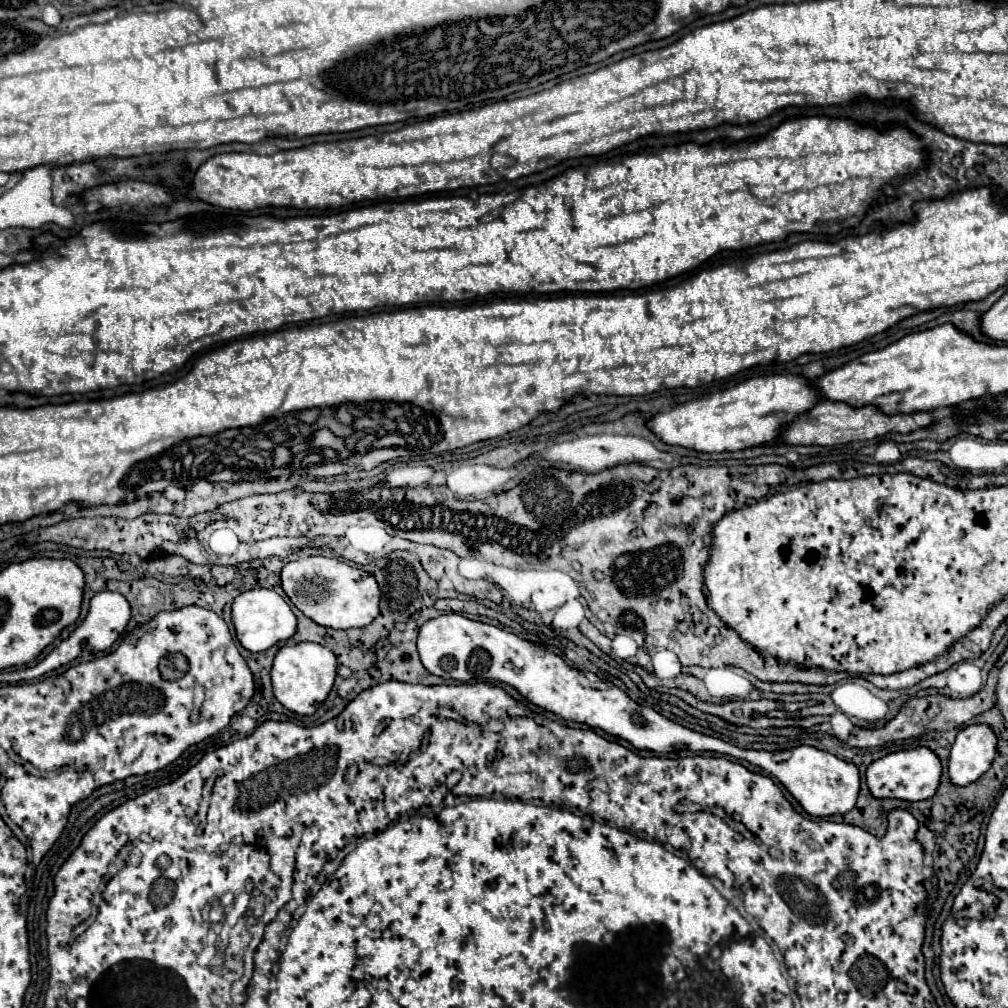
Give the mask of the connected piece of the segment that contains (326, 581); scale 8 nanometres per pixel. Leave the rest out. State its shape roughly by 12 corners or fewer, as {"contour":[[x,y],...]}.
{"contour":[[335,557],[281,571],[283,591],[331,629],[379,615],[379,585]]}

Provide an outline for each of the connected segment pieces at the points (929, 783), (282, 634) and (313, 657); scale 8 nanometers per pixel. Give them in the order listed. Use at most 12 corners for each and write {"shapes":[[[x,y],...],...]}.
{"shapes":[[[927,749],[869,765],[877,799],[923,801],[939,787],[941,761]],[[273,589],[231,605],[239,643],[253,653],[295,635],[297,619]],[[319,643],[277,651],[277,701],[313,715],[337,675],[335,653]]]}

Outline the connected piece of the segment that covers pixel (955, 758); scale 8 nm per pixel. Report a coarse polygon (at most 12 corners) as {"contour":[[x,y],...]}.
{"contour":[[987,725],[957,733],[949,779],[957,787],[977,781],[997,755]]}

